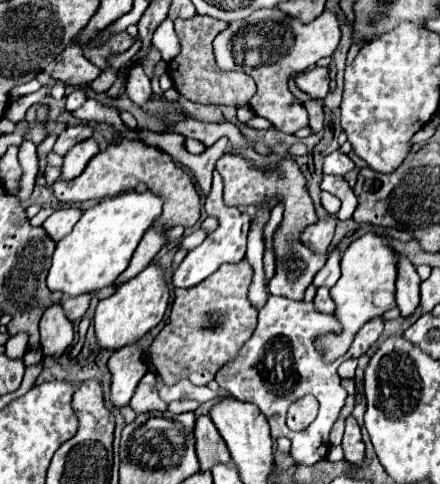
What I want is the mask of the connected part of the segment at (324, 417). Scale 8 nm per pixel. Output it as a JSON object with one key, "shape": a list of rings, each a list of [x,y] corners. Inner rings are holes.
{"shape":[[[270,297],[268,303],[258,313],[258,327],[254,335],[240,347],[236,357],[232,357],[216,375],[218,385],[228,391],[238,401],[248,401],[258,405],[258,409],[266,415],[268,425],[272,429],[272,437],[288,437],[292,441],[292,457],[300,465],[314,465],[316,461],[324,459],[330,449],[328,433],[332,423],[336,421],[344,401],[348,397],[346,389],[340,385],[340,377],[336,373],[338,365],[344,359],[360,357],[368,351],[368,347],[382,335],[384,319],[374,317],[370,319],[354,337],[346,357],[326,363],[320,359],[320,351],[316,349],[316,339],[327,333],[340,334],[342,325],[334,315],[324,315],[314,309],[312,303],[290,301],[286,297]],[[304,395],[314,395],[320,403],[320,413],[314,423],[304,431],[290,431],[286,427],[286,411],[290,403]]]}

